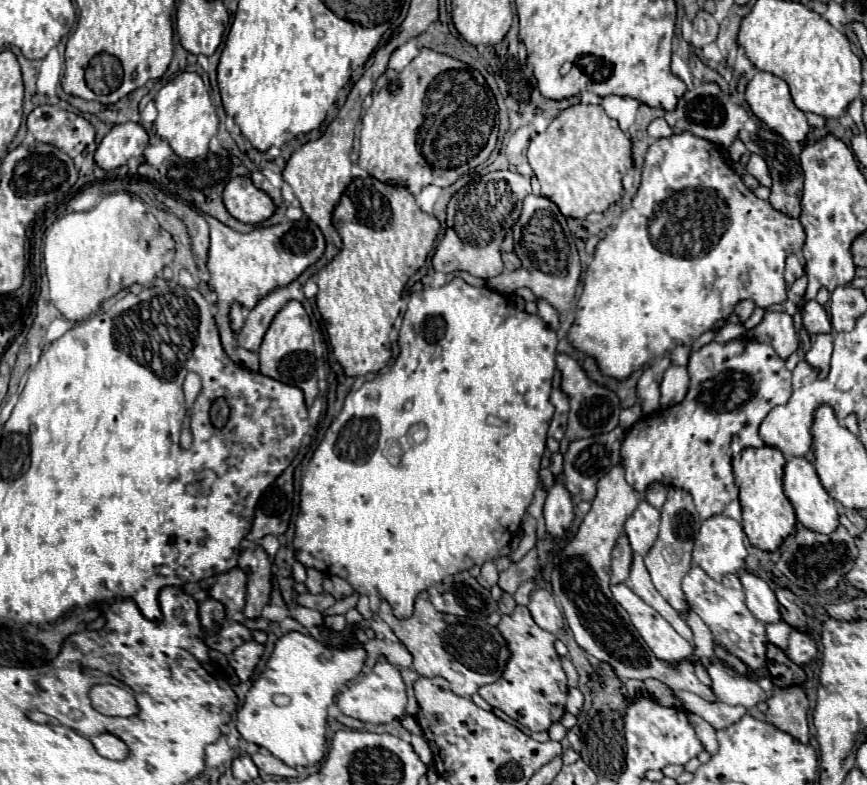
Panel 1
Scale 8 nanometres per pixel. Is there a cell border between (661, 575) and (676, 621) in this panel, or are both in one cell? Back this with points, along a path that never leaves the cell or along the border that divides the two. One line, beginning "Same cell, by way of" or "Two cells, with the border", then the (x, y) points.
Two cells, with the border (643, 556), (644, 565), (647, 567), (656, 591), (683, 616)

